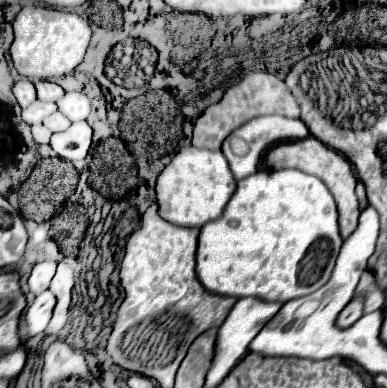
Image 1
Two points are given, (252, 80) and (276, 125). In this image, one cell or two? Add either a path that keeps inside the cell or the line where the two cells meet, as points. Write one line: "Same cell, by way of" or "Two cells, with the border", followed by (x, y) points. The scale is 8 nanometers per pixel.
Two cells, with the border (262, 116), (280, 115), (299, 118)

